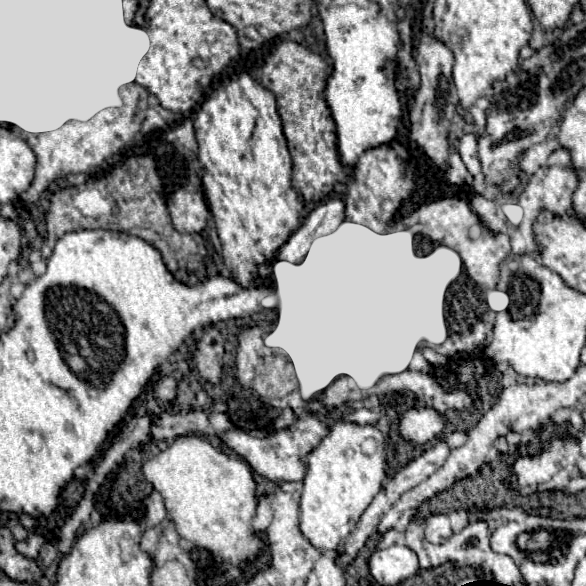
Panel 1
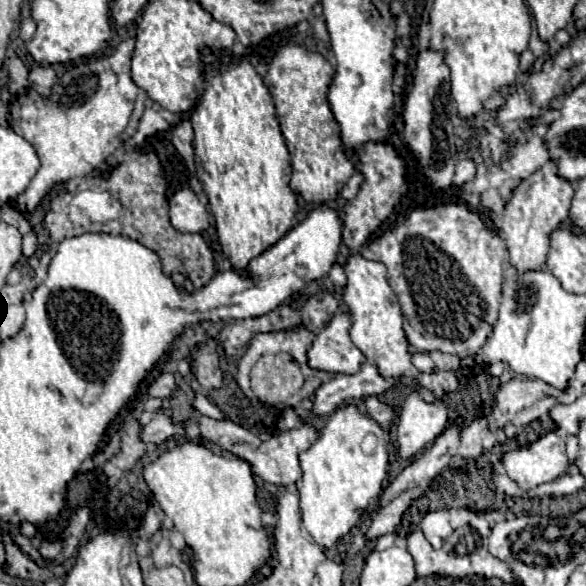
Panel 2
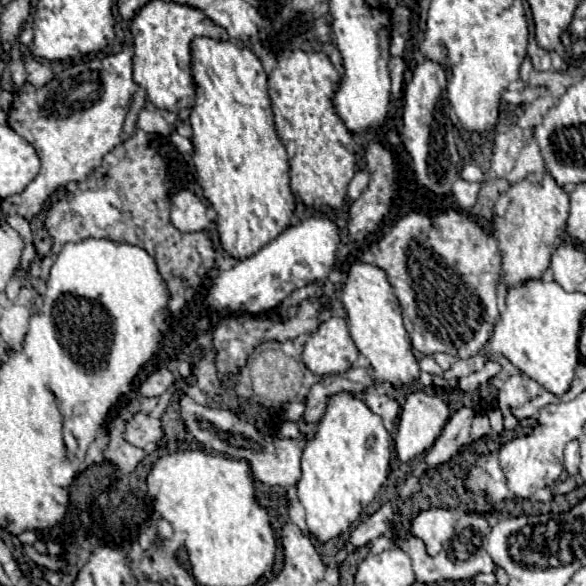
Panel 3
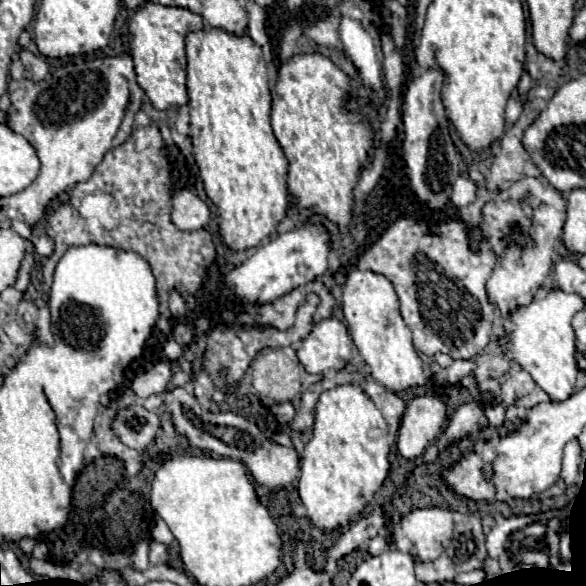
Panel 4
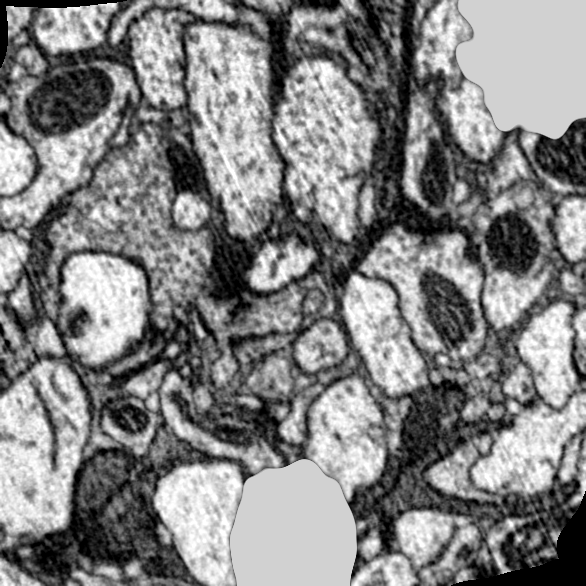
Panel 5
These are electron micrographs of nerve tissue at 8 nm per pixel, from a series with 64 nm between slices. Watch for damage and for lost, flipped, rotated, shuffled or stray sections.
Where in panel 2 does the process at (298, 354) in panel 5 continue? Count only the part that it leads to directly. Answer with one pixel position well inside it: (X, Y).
(332, 352)

